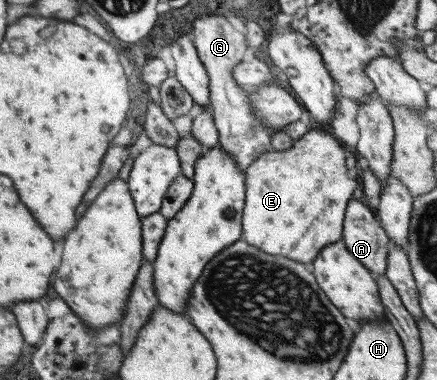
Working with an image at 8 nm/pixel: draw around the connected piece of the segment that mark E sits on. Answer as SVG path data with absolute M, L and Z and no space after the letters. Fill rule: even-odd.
M331 125L328 127L316 127L306 131L300 140L294 140L290 149L284 149L284 151L266 151L263 155L258 156L248 167L244 173L244 183L246 189L244 190L244 207L241 213L241 237L246 241L250 247L256 247L258 251L266 253L266 255L282 255L286 259L292 259L296 263L302 263L308 267L313 261L313 258L318 255L320 249L334 243L341 239L342 223L345 207L351 198L352 191L356 187L356 179L349 178L346 174L345 156L346 151L344 147L333 137L331 131Z

